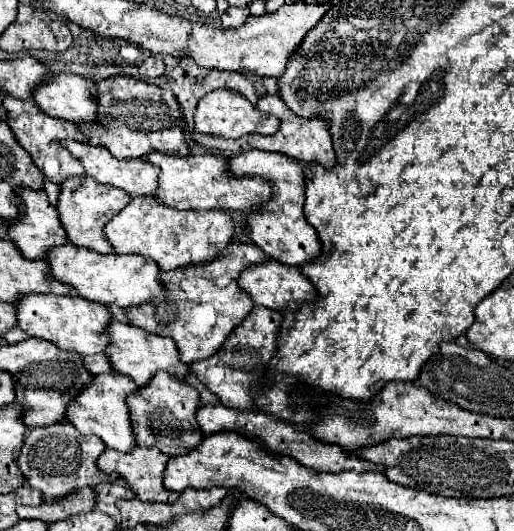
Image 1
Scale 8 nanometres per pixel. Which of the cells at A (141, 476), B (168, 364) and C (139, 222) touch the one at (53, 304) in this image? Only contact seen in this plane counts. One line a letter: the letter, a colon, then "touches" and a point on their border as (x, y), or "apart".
A: apart
B: touches (107, 335)
C: apart

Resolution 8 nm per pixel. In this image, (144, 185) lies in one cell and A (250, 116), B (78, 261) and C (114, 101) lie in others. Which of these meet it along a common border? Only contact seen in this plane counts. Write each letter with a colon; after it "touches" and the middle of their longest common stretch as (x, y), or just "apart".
A: apart
B: apart
C: touches (111, 152)

